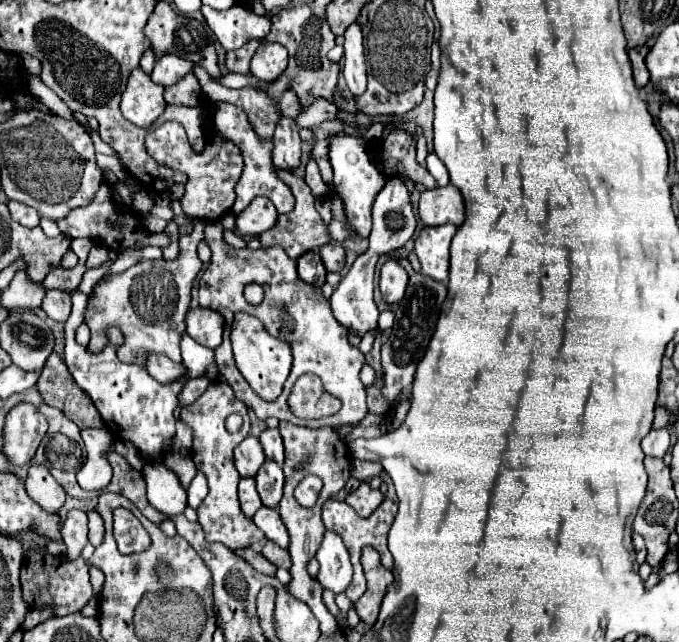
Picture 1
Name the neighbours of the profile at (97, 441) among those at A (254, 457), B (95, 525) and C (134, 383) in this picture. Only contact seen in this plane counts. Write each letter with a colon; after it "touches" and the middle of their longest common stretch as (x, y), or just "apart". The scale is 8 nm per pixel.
A: apart
B: apart
C: touches (109, 432)

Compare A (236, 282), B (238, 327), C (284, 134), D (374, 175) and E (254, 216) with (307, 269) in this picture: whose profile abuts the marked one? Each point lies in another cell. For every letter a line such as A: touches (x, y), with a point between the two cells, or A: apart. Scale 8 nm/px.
A: touches (302, 278)
B: apart
C: apart
D: apart
E: apart

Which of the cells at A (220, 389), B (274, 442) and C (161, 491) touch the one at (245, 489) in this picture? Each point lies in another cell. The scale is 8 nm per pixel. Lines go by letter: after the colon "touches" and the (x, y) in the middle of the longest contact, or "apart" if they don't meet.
A: touches (239, 503)
B: apart
C: apart

